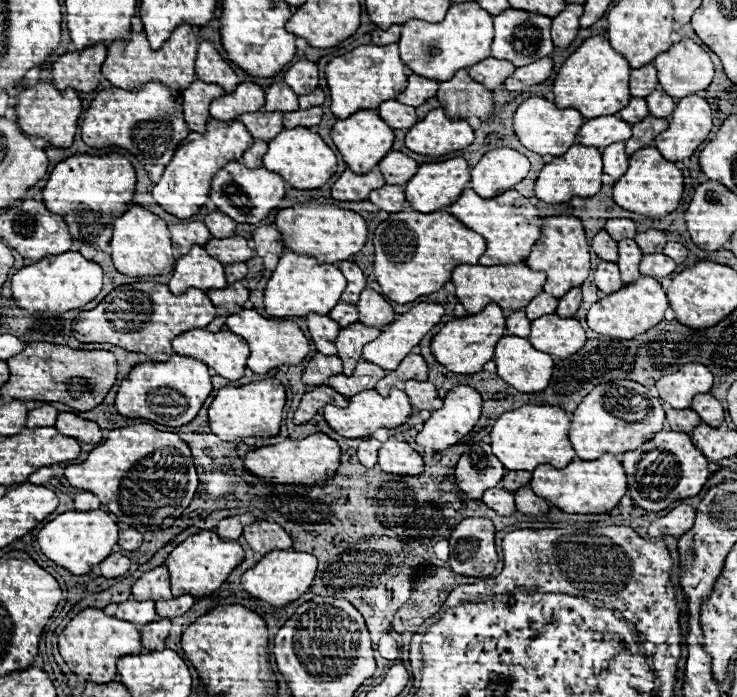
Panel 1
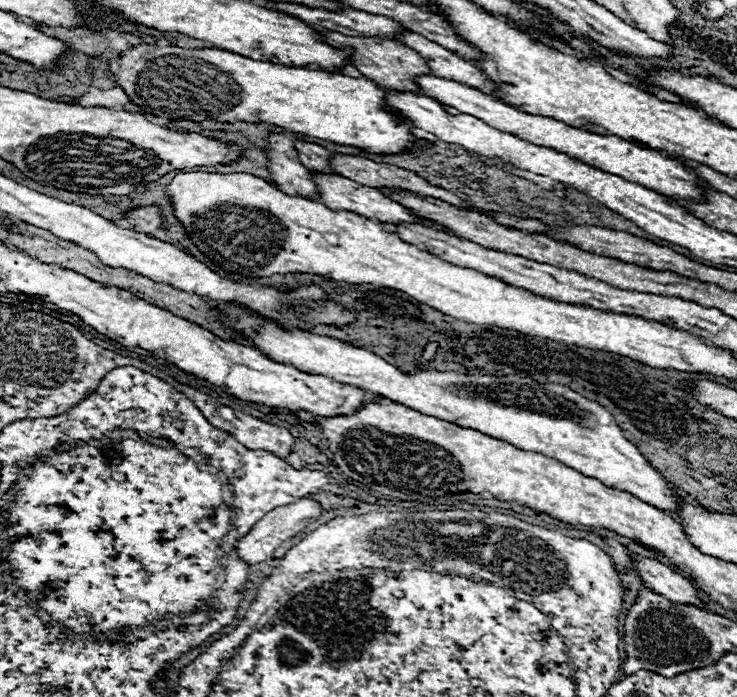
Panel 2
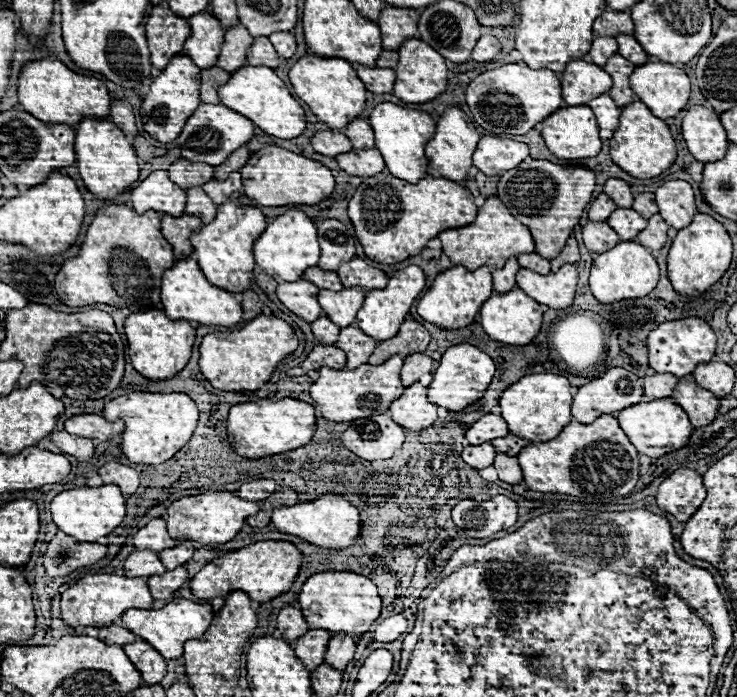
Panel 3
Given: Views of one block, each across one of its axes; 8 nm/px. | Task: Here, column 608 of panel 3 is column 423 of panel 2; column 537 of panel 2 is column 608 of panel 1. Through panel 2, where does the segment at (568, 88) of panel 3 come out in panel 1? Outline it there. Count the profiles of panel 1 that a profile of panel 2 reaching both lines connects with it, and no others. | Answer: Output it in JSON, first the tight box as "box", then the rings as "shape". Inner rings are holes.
{"box":[576,116,632,150],"shape":[[[598,116],[592,120],[586,120],[576,134],[576,144],[582,146],[594,146],[598,150],[606,148],[606,144],[612,144],[614,140],[628,140],[632,136],[632,128],[628,122],[624,122],[618,116]]]}

